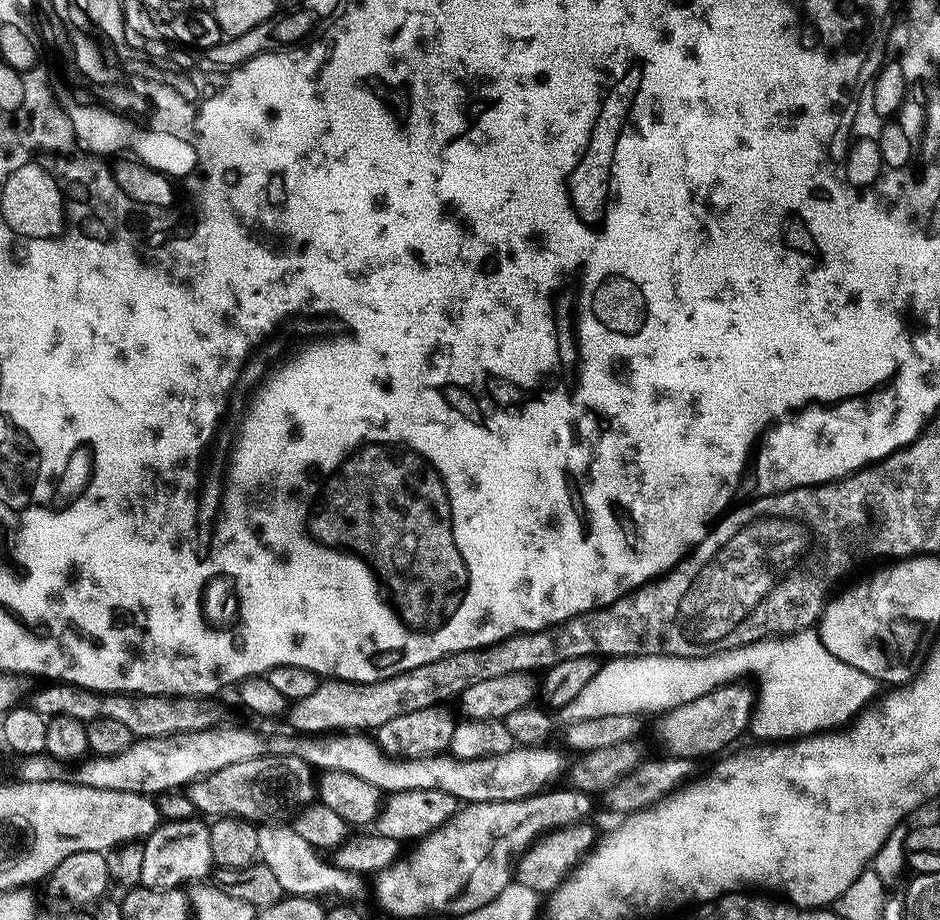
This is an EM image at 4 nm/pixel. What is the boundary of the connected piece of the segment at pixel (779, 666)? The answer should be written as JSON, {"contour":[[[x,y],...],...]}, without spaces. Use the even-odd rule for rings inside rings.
{"contour":[[[805,630],[706,656],[621,656],[609,659],[601,663],[598,674],[590,678],[587,686],[578,690],[578,698],[562,709],[562,716],[571,722],[582,718],[606,718],[606,714],[634,717],[639,717],[640,712],[663,714],[694,698],[702,698],[716,688],[743,681],[743,676],[756,679],[750,732],[760,742],[787,742],[839,729],[873,703],[878,689],[874,678],[842,662],[842,658],[834,658],[820,641],[819,631]]]}

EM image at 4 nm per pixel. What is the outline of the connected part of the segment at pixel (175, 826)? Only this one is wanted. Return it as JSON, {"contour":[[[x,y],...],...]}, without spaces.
{"contour":[[[203,819],[164,820],[143,841],[142,878],[140,884],[150,889],[191,886],[203,881],[214,868],[210,848],[209,825]]]}

